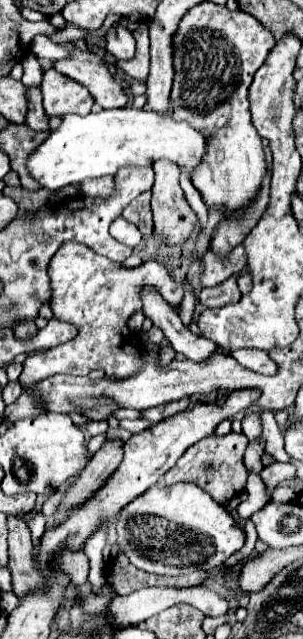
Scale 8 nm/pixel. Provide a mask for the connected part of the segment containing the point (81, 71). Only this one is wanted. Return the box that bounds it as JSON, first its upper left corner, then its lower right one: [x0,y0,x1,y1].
[54,42,128,108]

